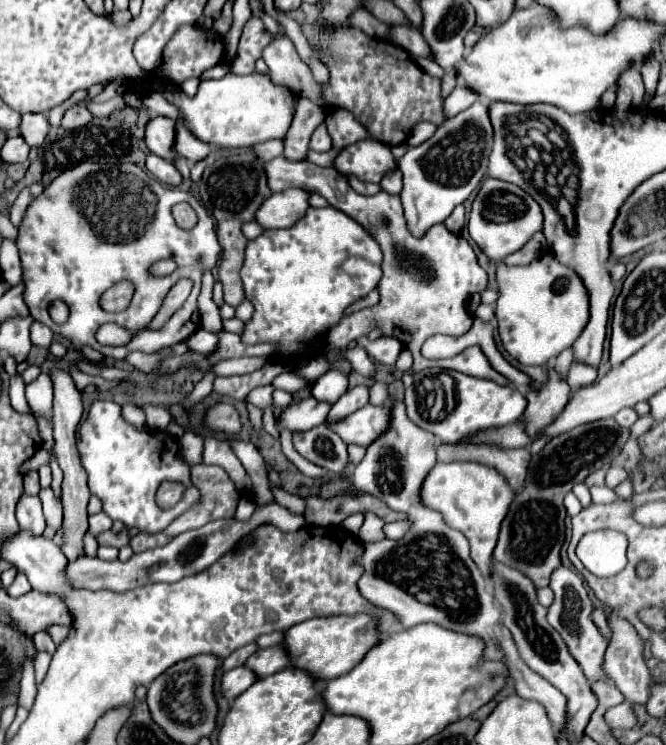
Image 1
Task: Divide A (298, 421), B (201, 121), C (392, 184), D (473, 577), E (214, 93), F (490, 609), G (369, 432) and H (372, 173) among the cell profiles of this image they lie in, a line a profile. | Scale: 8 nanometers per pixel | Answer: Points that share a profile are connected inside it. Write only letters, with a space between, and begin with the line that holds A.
A
B E
C
D F
G
H

